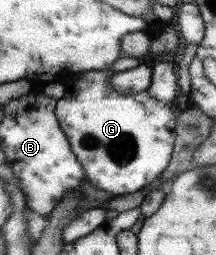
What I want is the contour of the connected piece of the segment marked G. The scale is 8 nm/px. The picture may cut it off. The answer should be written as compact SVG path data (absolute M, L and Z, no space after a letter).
M110 69L104 71L86 71L71 77L67 82L67 96L57 100L55 114L62 131L69 138L73 152L77 154L82 169L85 170L86 180L96 189L124 195L140 191L148 185L154 184L154 179L168 167L168 161L173 154L174 127L176 117L172 111L172 103L162 103L150 97L147 91L119 95L109 85L110 78L114 76Z

